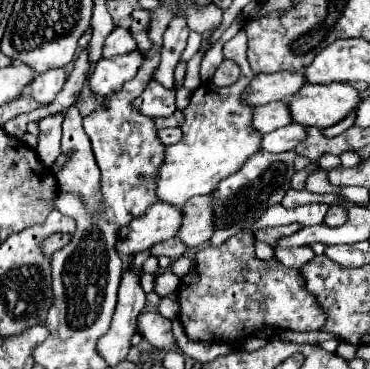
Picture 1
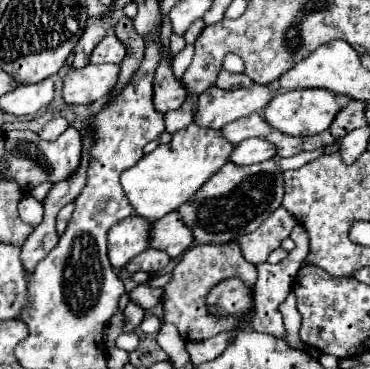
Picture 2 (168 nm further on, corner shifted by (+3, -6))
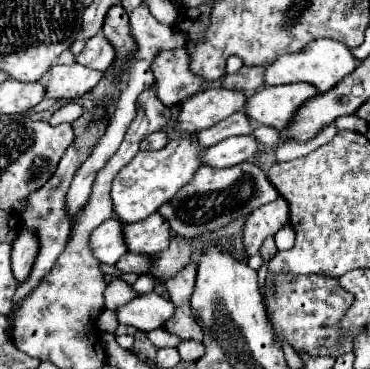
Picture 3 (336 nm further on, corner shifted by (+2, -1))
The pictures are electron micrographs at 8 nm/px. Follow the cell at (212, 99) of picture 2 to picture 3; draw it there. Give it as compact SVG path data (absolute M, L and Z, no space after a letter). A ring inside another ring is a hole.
M203 90L193 94L189 100L181 104L179 116L173 124L175 132L195 134L201 132L219 120L227 118L233 112L239 112L245 106L247 96L237 90Z

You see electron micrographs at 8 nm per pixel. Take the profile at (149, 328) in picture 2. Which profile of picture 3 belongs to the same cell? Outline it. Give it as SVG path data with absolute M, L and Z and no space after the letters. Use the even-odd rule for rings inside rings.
M149 292L143 296L135 296L131 302L123 304L115 312L117 312L119 324L129 324L129 326L135 326L137 330L149 332L153 328L163 326L163 322L173 316L175 306L171 300L155 292Z

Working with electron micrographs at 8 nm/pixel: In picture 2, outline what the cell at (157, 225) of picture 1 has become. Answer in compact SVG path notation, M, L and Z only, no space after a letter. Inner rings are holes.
M132 215L108 231L108 255L112 267L124 267L132 257L150 247L152 221Z

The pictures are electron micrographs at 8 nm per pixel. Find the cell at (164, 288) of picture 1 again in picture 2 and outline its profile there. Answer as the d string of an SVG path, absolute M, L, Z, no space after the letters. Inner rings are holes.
M148 283L138 285L134 291L130 291L130 299L134 299L136 303L140 303L144 309L152 309L154 305L158 305L162 301L164 289L162 287L150 287Z

